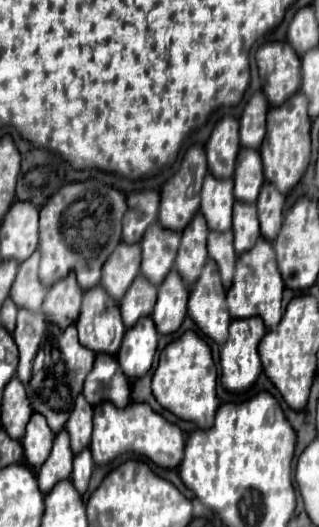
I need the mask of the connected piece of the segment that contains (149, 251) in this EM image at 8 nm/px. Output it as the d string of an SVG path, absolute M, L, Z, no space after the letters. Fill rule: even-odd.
M160 223L150 225L146 229L140 245L142 245L142 275L152 283L160 285L166 273L172 269L178 247L180 247L180 233L164 229Z

